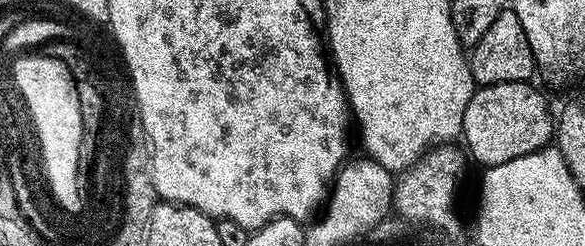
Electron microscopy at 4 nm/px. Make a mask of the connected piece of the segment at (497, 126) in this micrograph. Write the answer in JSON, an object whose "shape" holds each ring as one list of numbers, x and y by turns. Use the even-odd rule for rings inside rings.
{"shape":[[528,81,499,83,493,87,477,86,472,92,470,105,466,105,462,132,463,146,471,162,473,159,476,163,484,163,485,168,490,168,541,151,553,142,554,115,548,112,543,93,532,85]]}

